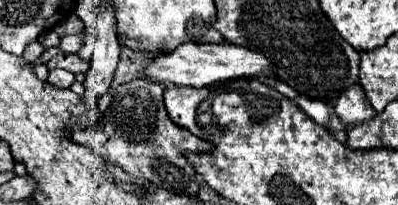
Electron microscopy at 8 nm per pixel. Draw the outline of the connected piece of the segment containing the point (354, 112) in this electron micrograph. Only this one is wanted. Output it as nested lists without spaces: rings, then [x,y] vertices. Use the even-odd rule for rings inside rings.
[[[359,83],[351,85],[339,95],[335,113],[345,121],[345,125],[357,125],[371,119],[371,103],[367,101],[367,95]]]

